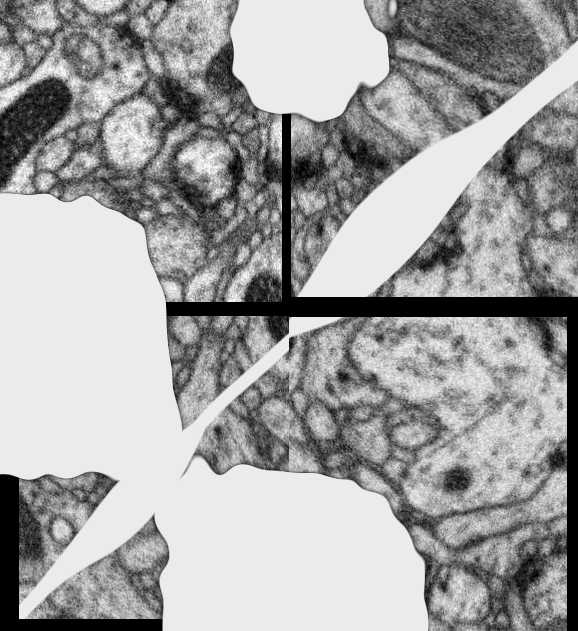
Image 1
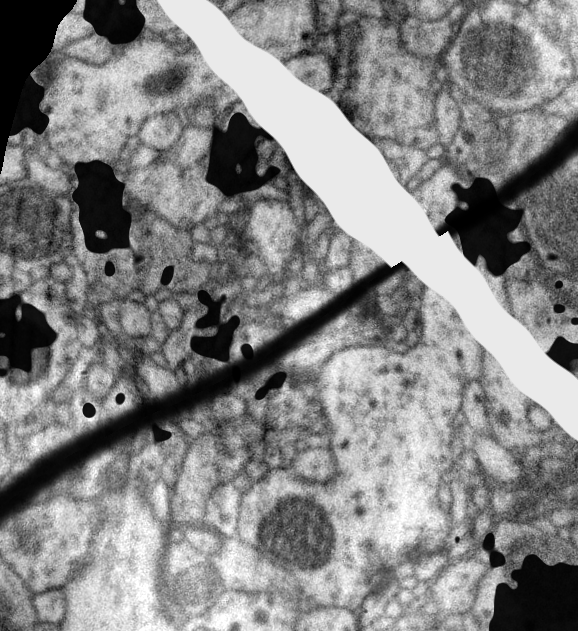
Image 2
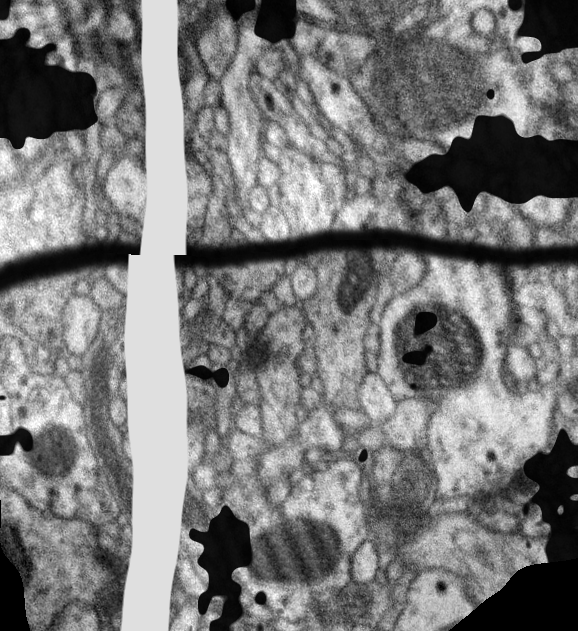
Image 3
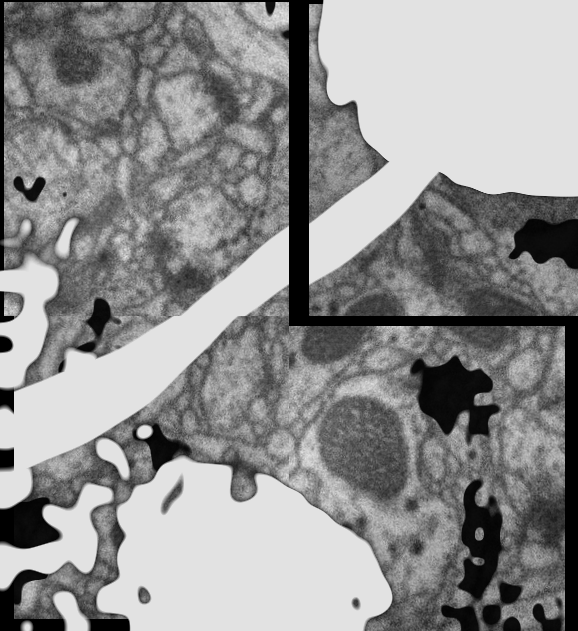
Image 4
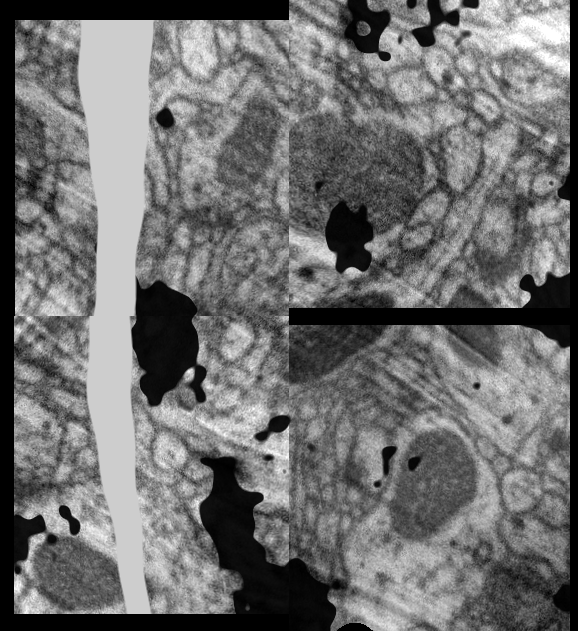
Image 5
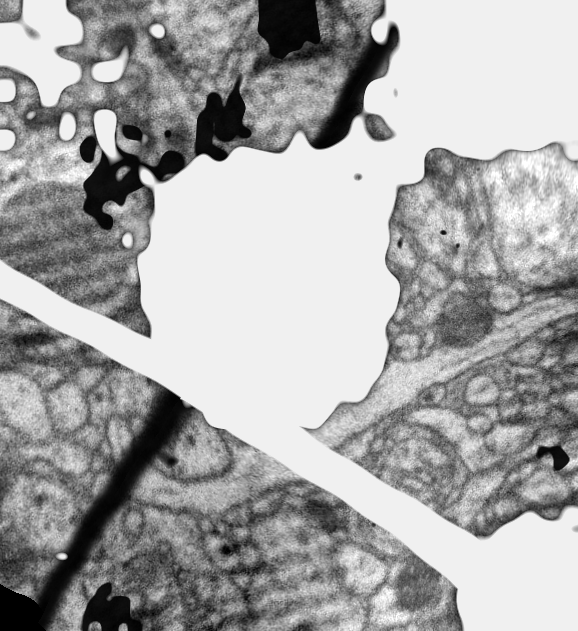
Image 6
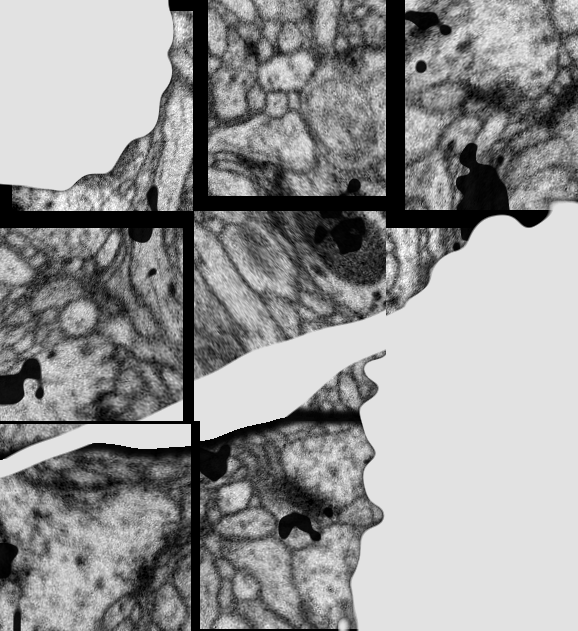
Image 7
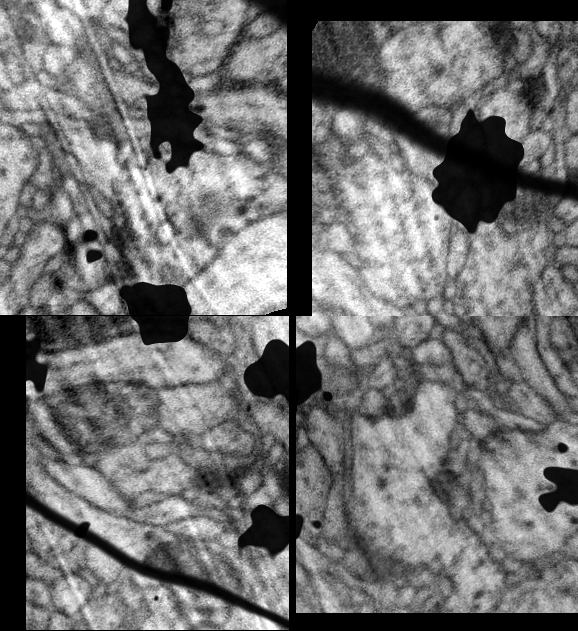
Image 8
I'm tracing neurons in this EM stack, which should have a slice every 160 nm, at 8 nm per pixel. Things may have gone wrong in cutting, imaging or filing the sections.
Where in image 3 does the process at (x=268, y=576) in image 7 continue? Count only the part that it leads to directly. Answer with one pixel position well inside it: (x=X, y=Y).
(x=407, y=430)

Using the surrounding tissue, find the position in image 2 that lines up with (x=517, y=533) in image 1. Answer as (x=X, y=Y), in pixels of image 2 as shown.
(x=321, y=628)

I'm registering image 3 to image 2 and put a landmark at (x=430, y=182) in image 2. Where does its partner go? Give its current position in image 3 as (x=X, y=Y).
(x=203, y=91)

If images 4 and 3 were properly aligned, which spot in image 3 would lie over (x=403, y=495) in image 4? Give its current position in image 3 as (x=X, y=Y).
(x=494, y=393)

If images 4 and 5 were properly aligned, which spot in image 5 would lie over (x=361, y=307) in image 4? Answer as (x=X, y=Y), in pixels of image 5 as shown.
(x=482, y=333)

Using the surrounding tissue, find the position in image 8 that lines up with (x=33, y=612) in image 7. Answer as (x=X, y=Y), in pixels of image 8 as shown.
(x=353, y=562)

